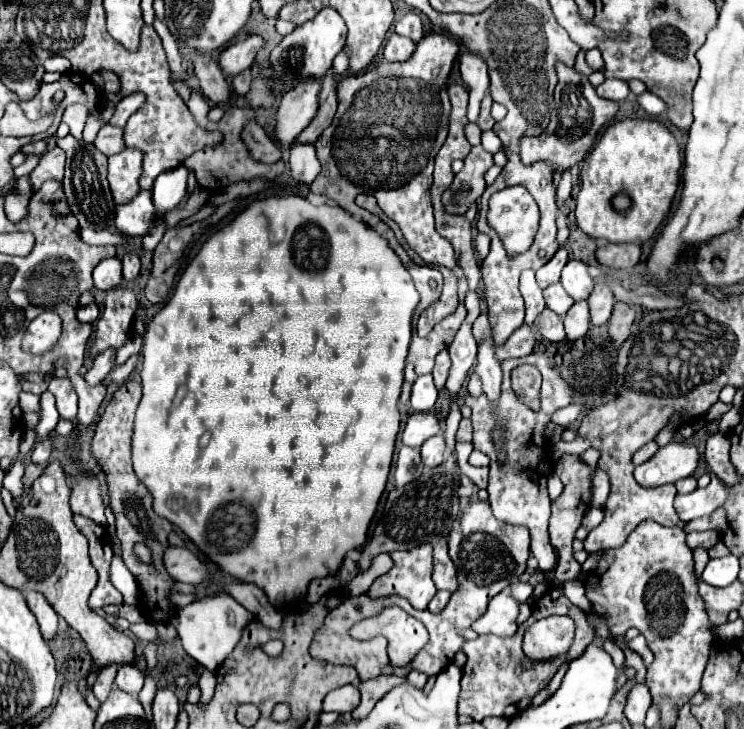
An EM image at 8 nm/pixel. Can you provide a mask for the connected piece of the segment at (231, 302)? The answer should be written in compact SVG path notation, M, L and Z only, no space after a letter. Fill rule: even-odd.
M271 196L271 198L251 202L241 214L237 214L237 218L229 226L219 230L215 236L211 236L207 240L207 244L203 244L203 248L193 258L193 262L185 268L185 272L183 272L181 280L177 282L177 288L175 288L171 300L167 302L167 306L163 306L161 312L157 312L157 316L147 326L147 334L143 338L143 366L141 366L143 398L137 406L135 430L133 430L133 470L135 470L137 478L145 484L145 488L151 492L153 508L155 508L157 514L161 514L171 524L175 524L179 530L183 530L185 536L189 536L189 540L223 574L231 576L237 582L247 582L247 584L259 586L267 594L271 604L277 602L277 604L273 604L277 608L283 606L281 602L303 600L307 596L307 588L309 588L311 580L335 576L339 572L341 564L343 564L345 554L349 550L365 546L365 542L367 542L369 524L373 520L379 498L381 498L381 494L385 490L385 484L387 484L387 476L389 476L389 470L391 470L391 458L393 458L393 450L395 450L395 438L397 438L397 432L399 432L399 420L401 418L399 418L399 410L397 410L397 400L399 400L401 384L403 384L405 356L407 356L409 342L411 342L411 314L413 314L413 308L417 306L417 302L419 302L419 294L413 286L413 280L411 280L409 272L401 264L399 256L387 246L387 240L383 240L371 226L367 226L361 220L355 220L351 214L345 214L345 210L339 208L339 206L329 206L329 204L315 206L303 196Z

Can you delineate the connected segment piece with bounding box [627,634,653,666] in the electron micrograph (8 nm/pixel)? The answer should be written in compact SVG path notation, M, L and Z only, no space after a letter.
M639 634L637 638L633 638L633 640L627 640L627 648L635 650L635 652L643 658L645 666L649 666L649 664L653 662L653 654L649 652L649 648L647 648L647 644L645 644L645 638L643 638L641 634Z

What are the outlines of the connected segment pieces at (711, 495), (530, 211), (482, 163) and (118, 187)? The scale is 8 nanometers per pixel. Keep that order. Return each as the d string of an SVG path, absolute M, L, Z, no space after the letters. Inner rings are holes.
M711 476L711 481L707 488L697 488L691 494L677 494L675 498L675 510L683 522L689 522L693 518L709 516L713 510L723 506L727 498L727 486Z
M523 186L505 188L491 196L487 224L499 234L507 254L517 256L531 248L539 226L539 210Z
M473 146L463 162L463 170L453 176L453 182L441 196L441 202L449 214L465 214L469 206L481 198L487 186L483 174L493 166L493 156L481 146Z
M125 148L123 152L109 158L109 186L111 194L115 198L115 204L127 204L131 198L135 198L139 188L139 176L143 172L141 168L143 154L133 148Z

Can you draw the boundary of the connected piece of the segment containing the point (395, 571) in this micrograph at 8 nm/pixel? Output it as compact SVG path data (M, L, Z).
M425 544L425 546L417 546L413 550L403 550L403 552L393 552L391 554L393 558L393 566L389 572L385 572L383 576L379 576L371 588L369 588L369 598L377 600L377 598L383 598L383 596L401 596L401 598L407 598L411 602L413 608L417 610L425 610L427 604L431 602L431 598L437 594L437 588L435 588L435 582L433 582L433 546L431 544Z

